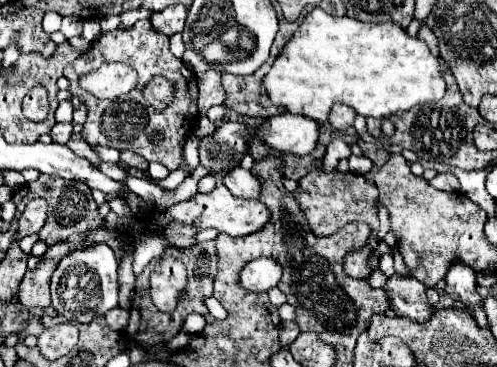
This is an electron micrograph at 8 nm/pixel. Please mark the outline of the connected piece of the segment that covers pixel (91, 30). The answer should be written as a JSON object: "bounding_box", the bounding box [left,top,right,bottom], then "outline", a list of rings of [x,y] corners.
{"bounding_box":[83,20,101,42],"outline":[[[85,20],[85,26],[83,26],[83,38],[85,38],[87,42],[93,42],[93,40],[97,40],[97,36],[101,36],[99,20]]]}

